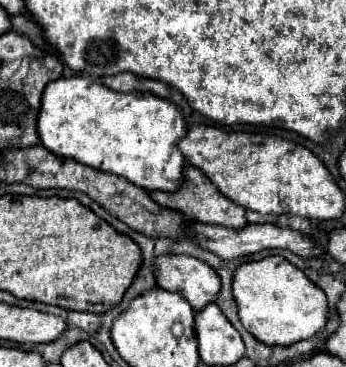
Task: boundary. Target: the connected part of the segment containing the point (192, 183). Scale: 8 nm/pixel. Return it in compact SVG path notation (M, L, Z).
M187 165L185 169L187 175L187 183L183 183L183 189L179 189L177 193L149 193L161 207L167 209L175 209L185 213L189 219L195 221L203 221L203 223L217 223L223 227L233 227L233 229L243 229L249 225L247 217L245 217L245 209L235 205L231 199L227 199L225 195L219 193L219 189L209 181L209 177L205 177L203 171L199 171L193 165Z

